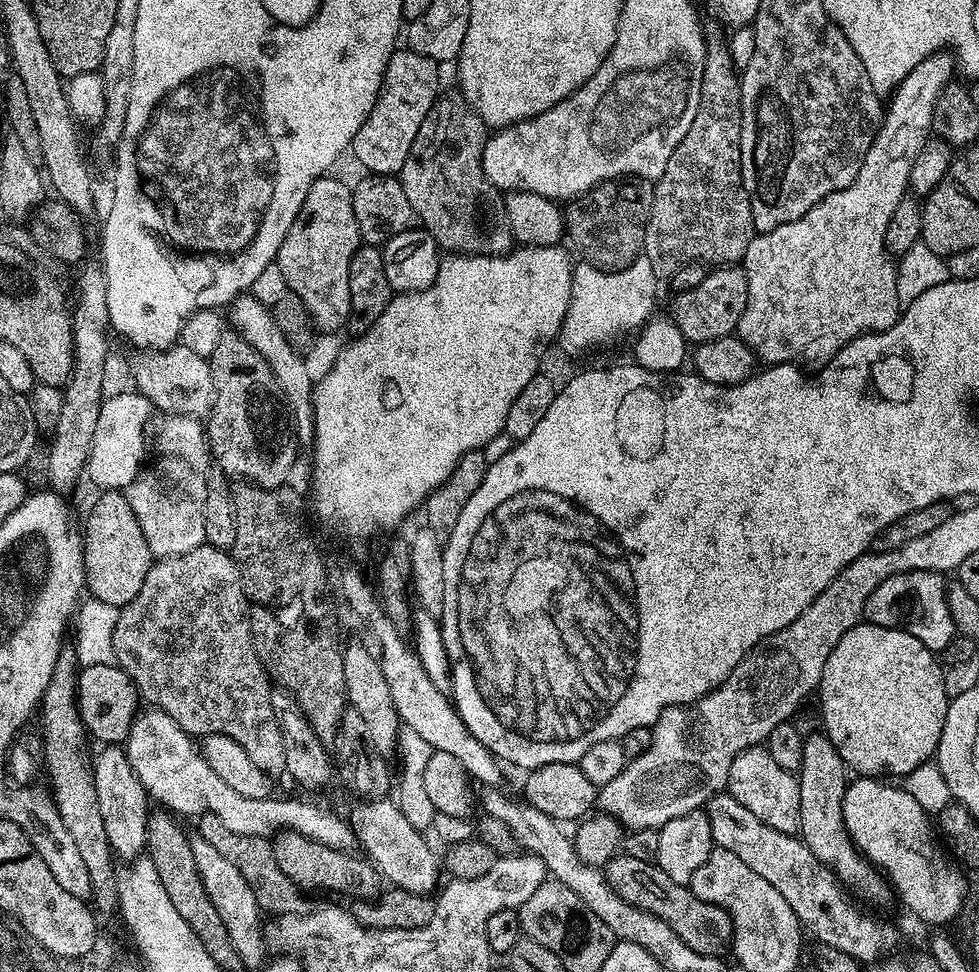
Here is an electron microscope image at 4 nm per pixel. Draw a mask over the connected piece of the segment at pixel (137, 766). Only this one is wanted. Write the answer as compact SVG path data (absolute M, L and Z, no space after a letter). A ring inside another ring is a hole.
M148 706L132 721L128 739L122 747L128 753L128 761L142 786L153 801L161 800L163 807L177 817L199 818L205 812L214 814L228 832L239 836L275 837L278 832L297 832L308 840L322 842L331 848L352 850L358 841L352 825L343 815L335 816L308 800L276 800L277 798L245 798L214 772L214 766L206 762L201 745L170 714L161 708Z

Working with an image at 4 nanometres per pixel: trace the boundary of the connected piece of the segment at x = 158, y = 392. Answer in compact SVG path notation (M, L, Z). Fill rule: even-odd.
M173 346L163 350L144 350L132 364L132 376L136 379L135 391L141 392L152 403L153 409L169 416L207 417L212 410L214 382L207 359L194 350Z

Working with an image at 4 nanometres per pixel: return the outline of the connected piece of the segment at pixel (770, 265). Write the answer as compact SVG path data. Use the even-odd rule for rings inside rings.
M941 50L933 52L914 70L910 70L910 74L906 74L906 78L896 85L890 100L892 105L887 105L886 115L876 131L862 170L858 170L858 178L854 178L846 190L838 190L815 204L802 218L798 218L798 222L786 222L786 226L778 226L778 230L753 235L742 261L748 297L736 332L744 345L755 354L757 361L771 366L812 360L827 348L829 353L835 354L865 332L885 332L894 326L902 306L898 302L896 264L884 245L886 226L890 226L890 218L898 202L906 199L914 158L918 158L922 146L926 146L933 135L936 99L940 96L941 88L945 88L953 79L955 68L953 57Z

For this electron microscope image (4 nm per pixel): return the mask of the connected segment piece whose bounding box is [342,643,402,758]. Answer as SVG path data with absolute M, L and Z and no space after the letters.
M350 644L343 647L343 680L347 703L358 714L362 714L366 725L366 738L379 756L395 757L400 742L400 715L390 698L390 686L386 686L386 674L382 674L377 653L364 644Z

